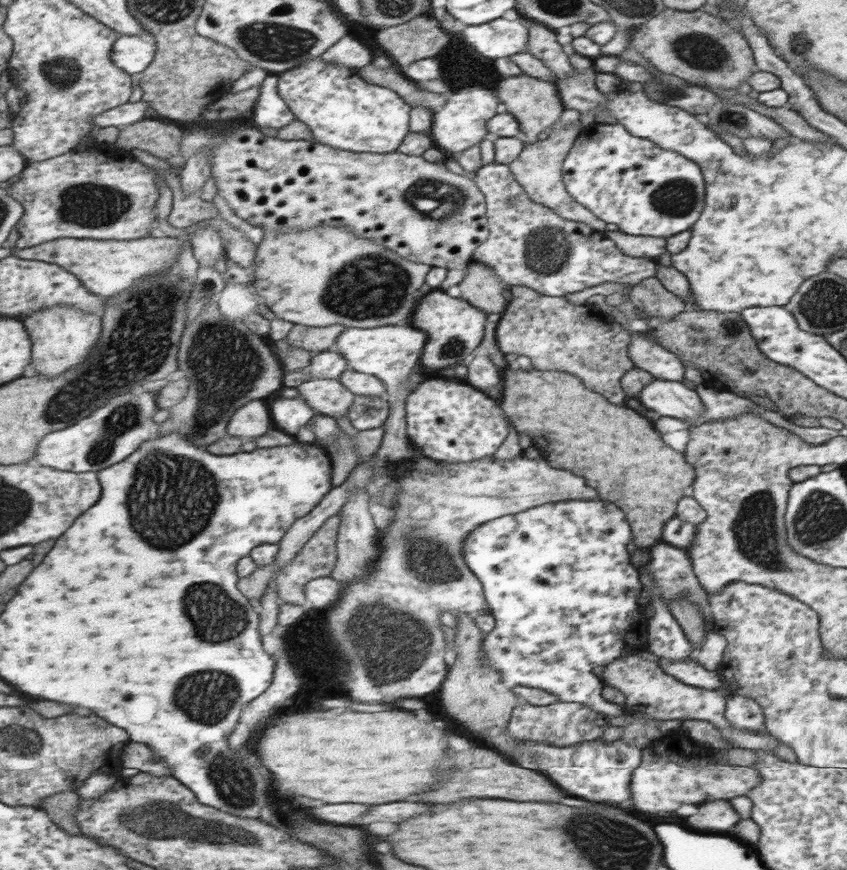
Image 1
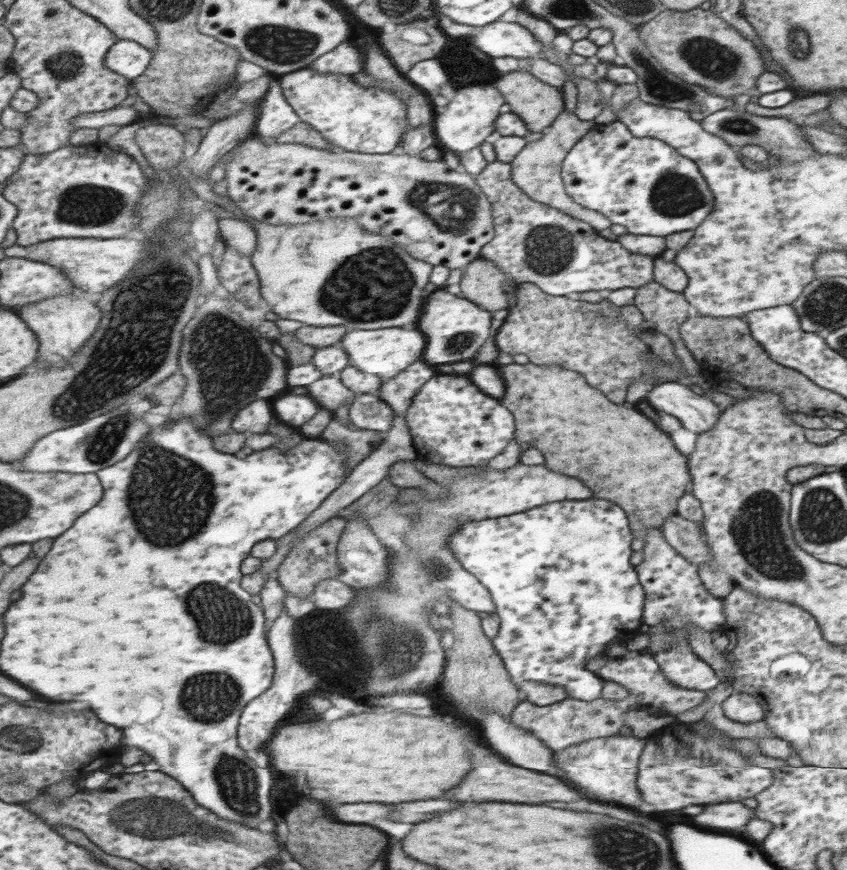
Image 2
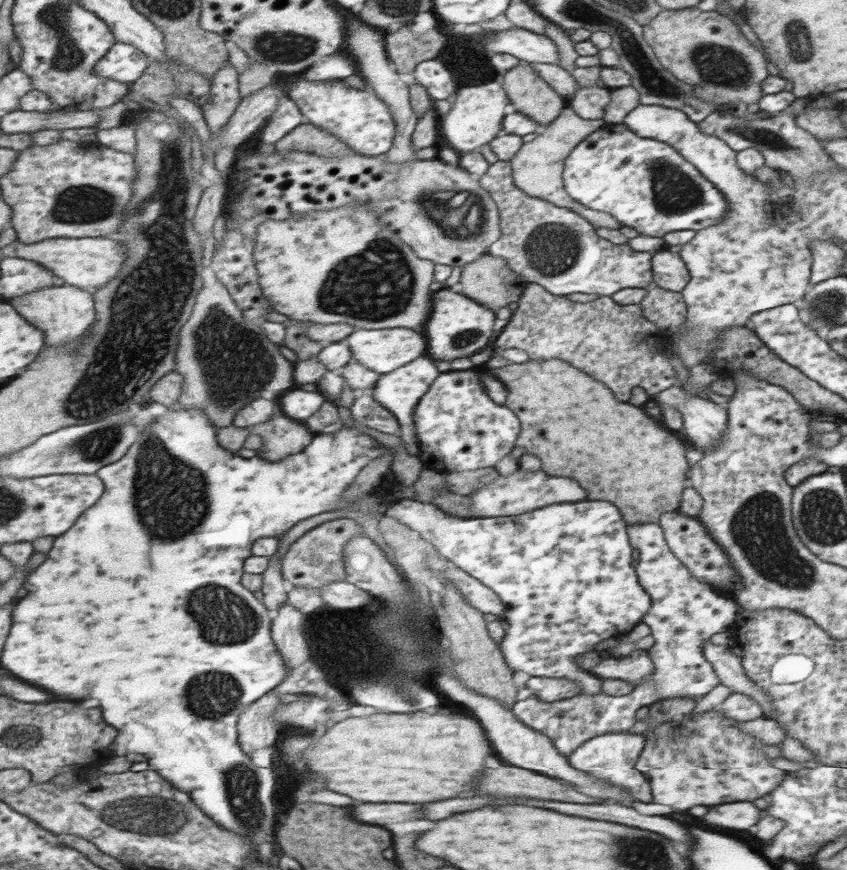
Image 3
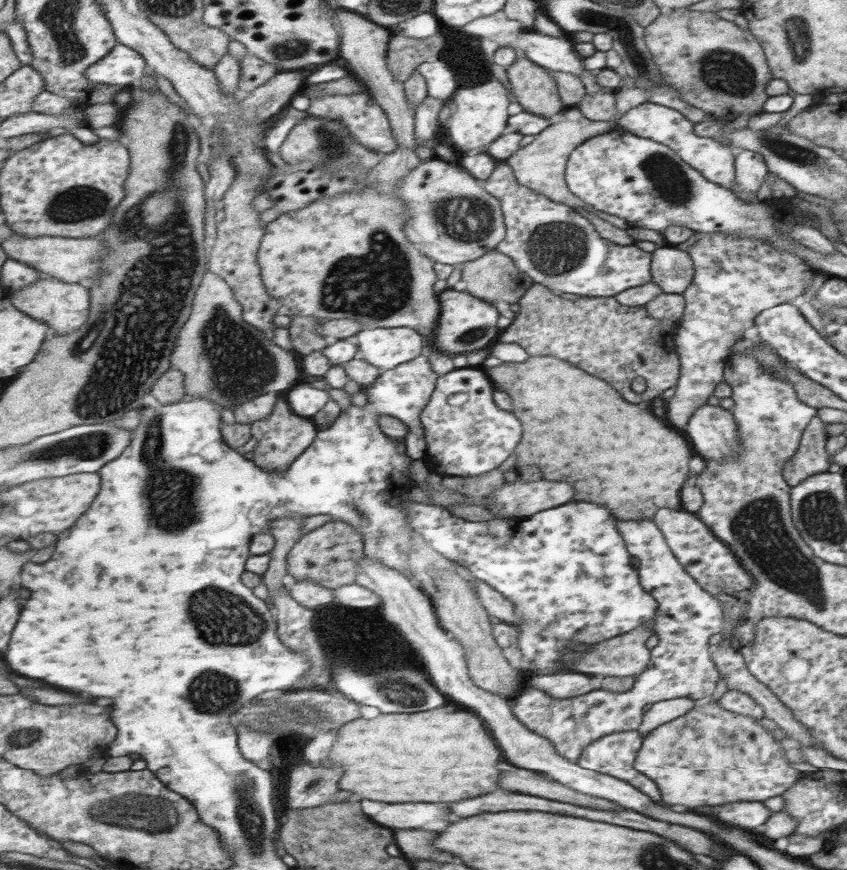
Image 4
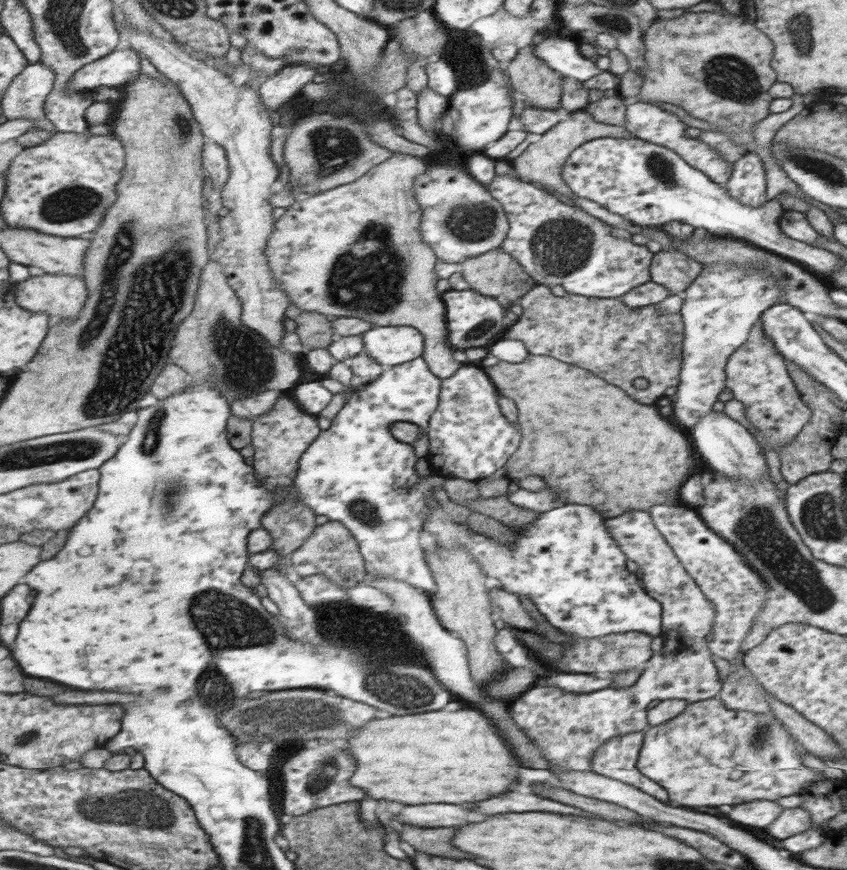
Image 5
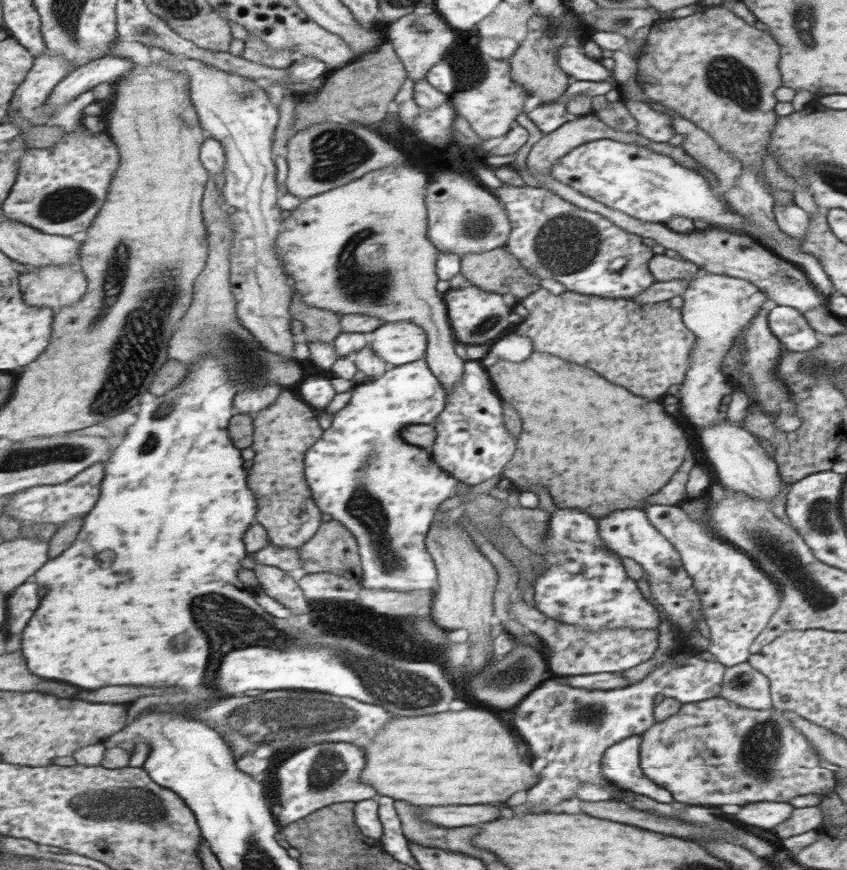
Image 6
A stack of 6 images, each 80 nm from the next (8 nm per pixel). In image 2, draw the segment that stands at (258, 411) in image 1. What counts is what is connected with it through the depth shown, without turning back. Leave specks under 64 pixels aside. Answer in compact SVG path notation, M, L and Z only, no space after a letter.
M257 399L253 404L243 407L232 422L235 432L263 434L270 430L274 422L275 412L273 401L270 399Z

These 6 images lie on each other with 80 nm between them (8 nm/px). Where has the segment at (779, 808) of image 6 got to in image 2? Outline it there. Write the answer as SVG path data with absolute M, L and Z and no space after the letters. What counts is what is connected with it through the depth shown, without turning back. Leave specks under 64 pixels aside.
M741 802L705 806L701 814L693 816L693 824L715 830L739 830L751 819L751 810Z

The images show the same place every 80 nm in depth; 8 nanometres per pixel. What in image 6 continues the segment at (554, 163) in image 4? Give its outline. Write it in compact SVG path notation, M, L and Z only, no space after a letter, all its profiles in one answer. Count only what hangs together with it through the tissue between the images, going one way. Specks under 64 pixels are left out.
M592 113L577 117L573 116L569 122L564 122L561 126L559 126L559 128L553 130L553 132L543 134L538 142L535 143L534 149L530 150L528 156L525 158L525 166L527 166L527 170L529 170L529 174L531 174L531 176L533 173L551 175L550 168L554 160L566 155L572 148L575 148L580 144L599 139L611 139L628 142L629 144L637 144L639 146L644 146L645 148L650 148L653 152L658 152L659 154L664 154L665 156L671 156L674 160L686 165L687 168L694 169L695 172L699 172L705 176L706 180L711 184L711 187L713 187L713 191L715 191L715 186L717 185L716 176L707 169L702 169L699 165L696 165L695 160L691 159L689 155L686 155L680 146L672 146L668 143L656 143L647 140L647 138L641 136L635 131L619 132L618 130L613 130L613 128L609 128L609 126L603 124L603 122L601 122L599 118Z

